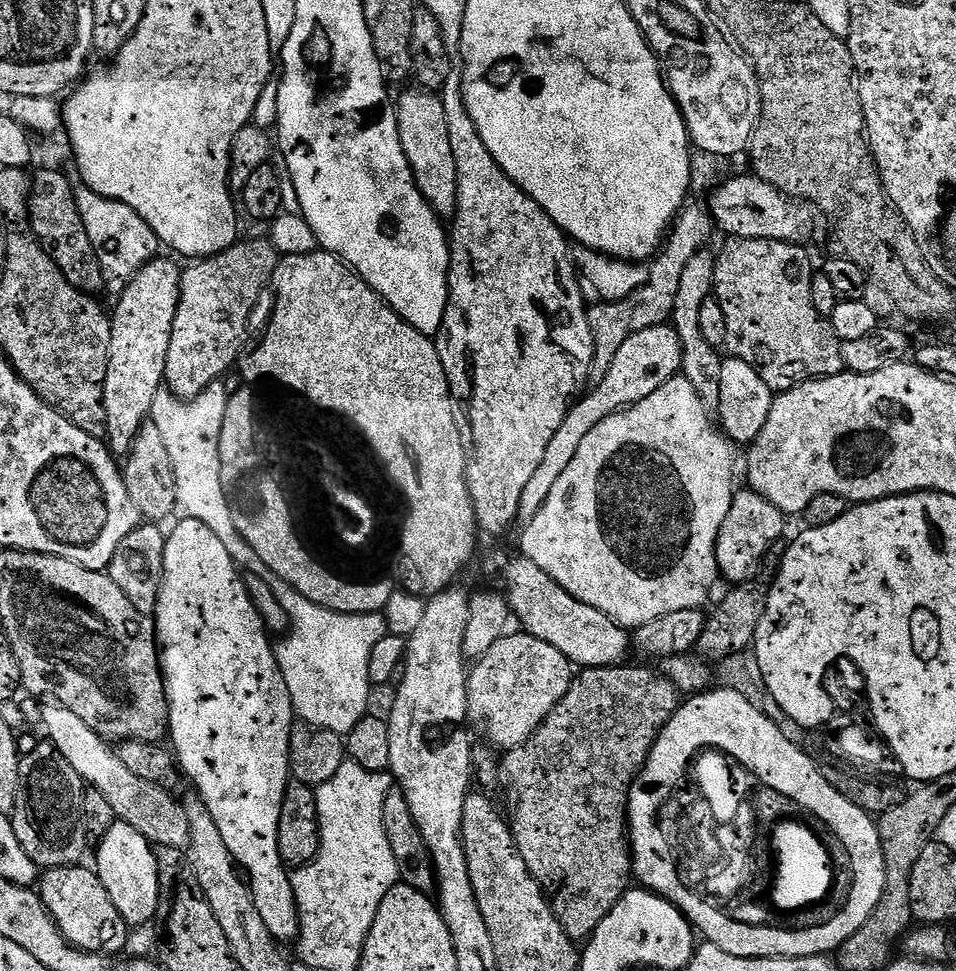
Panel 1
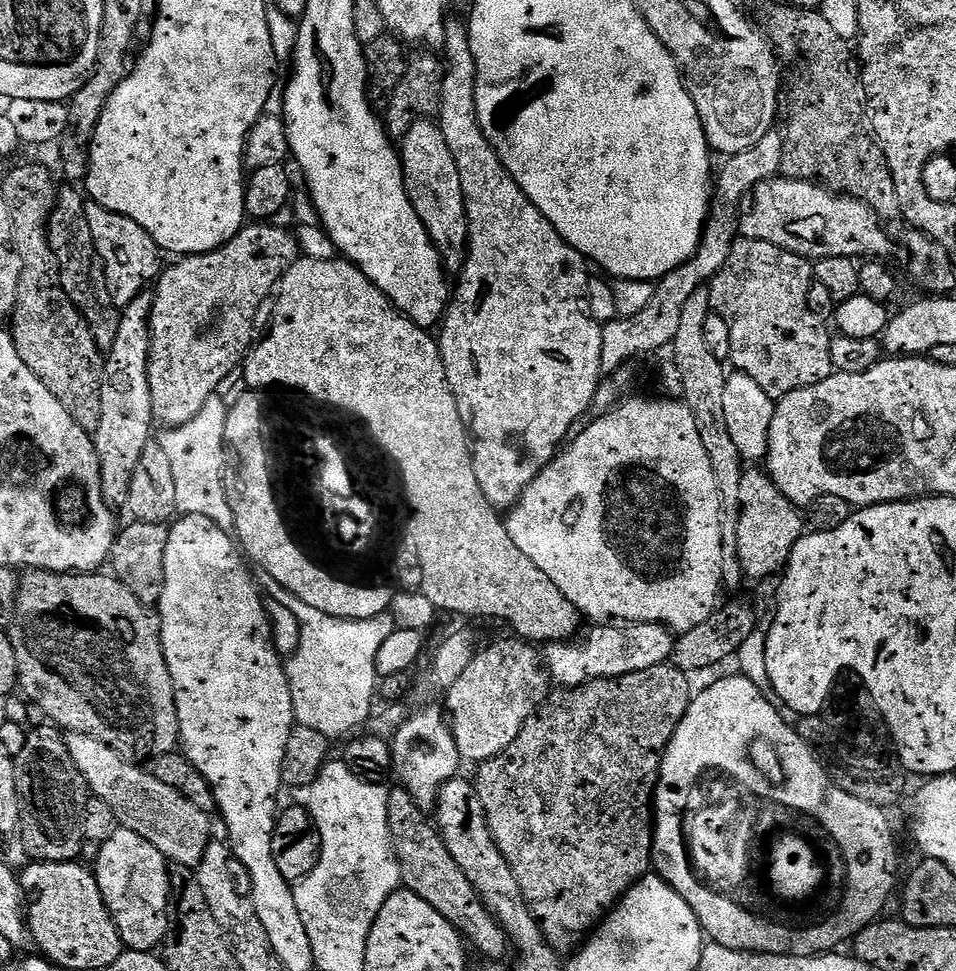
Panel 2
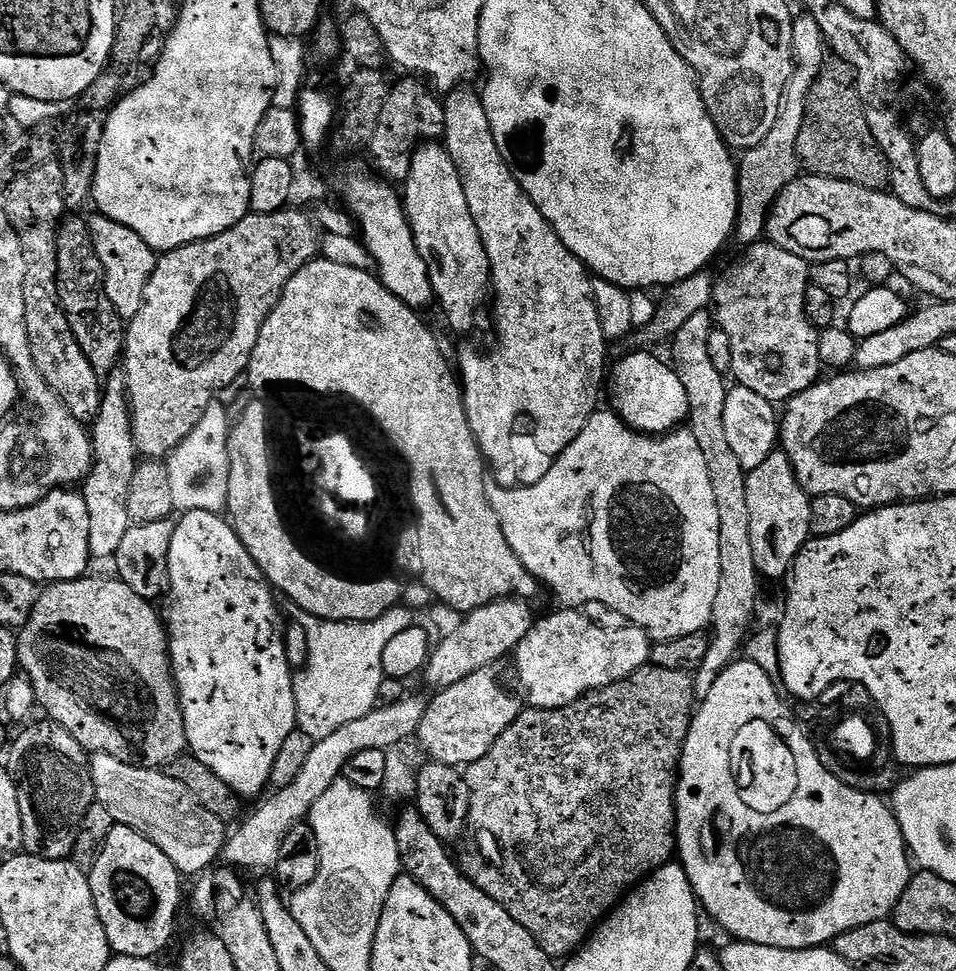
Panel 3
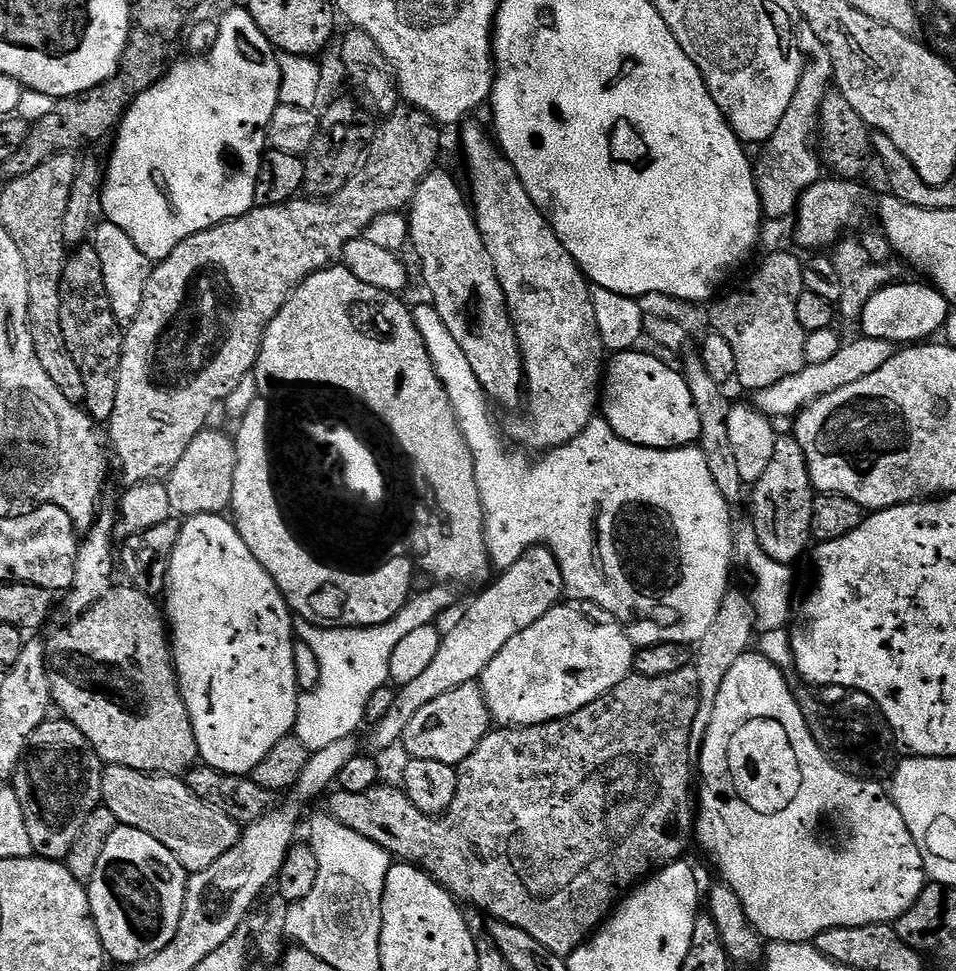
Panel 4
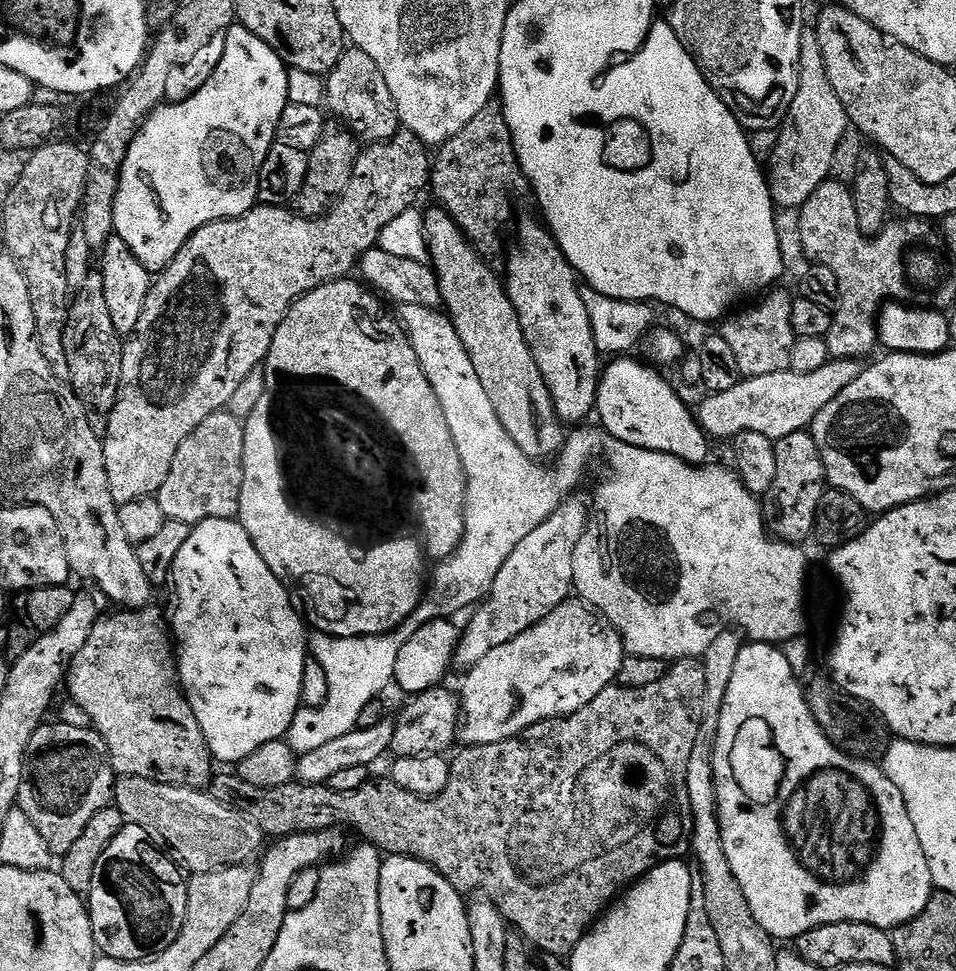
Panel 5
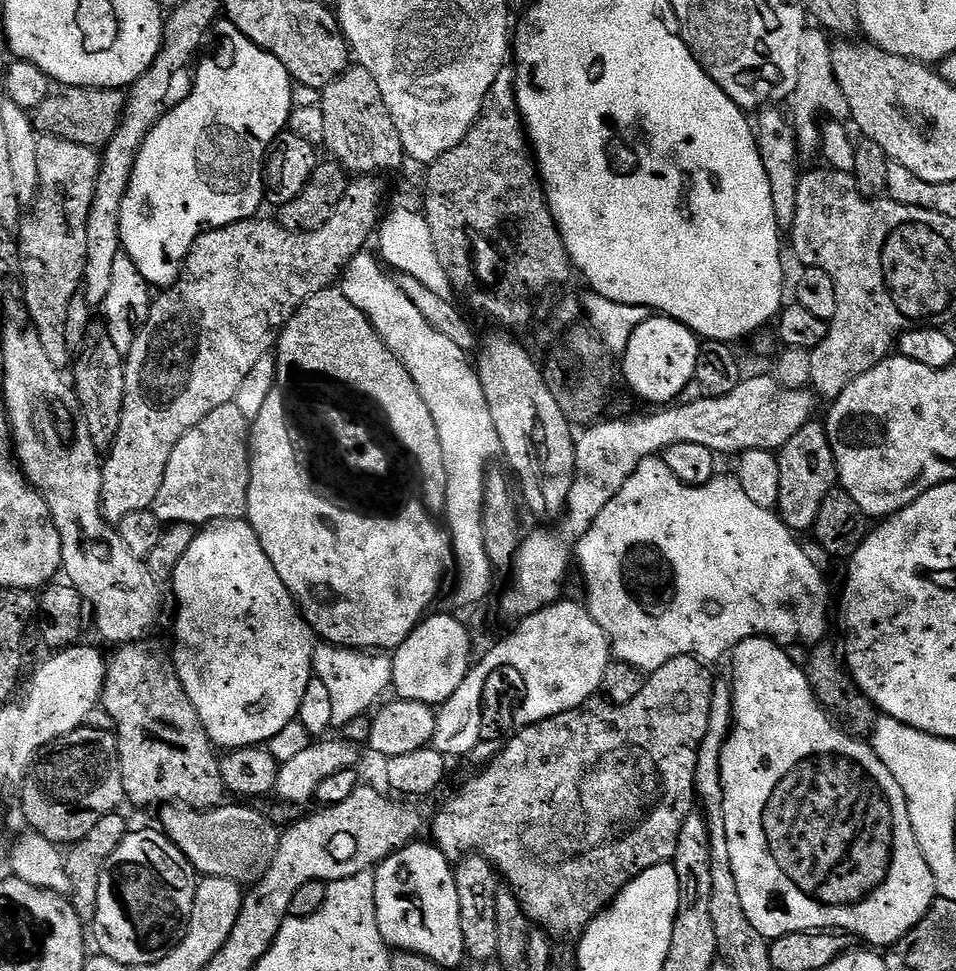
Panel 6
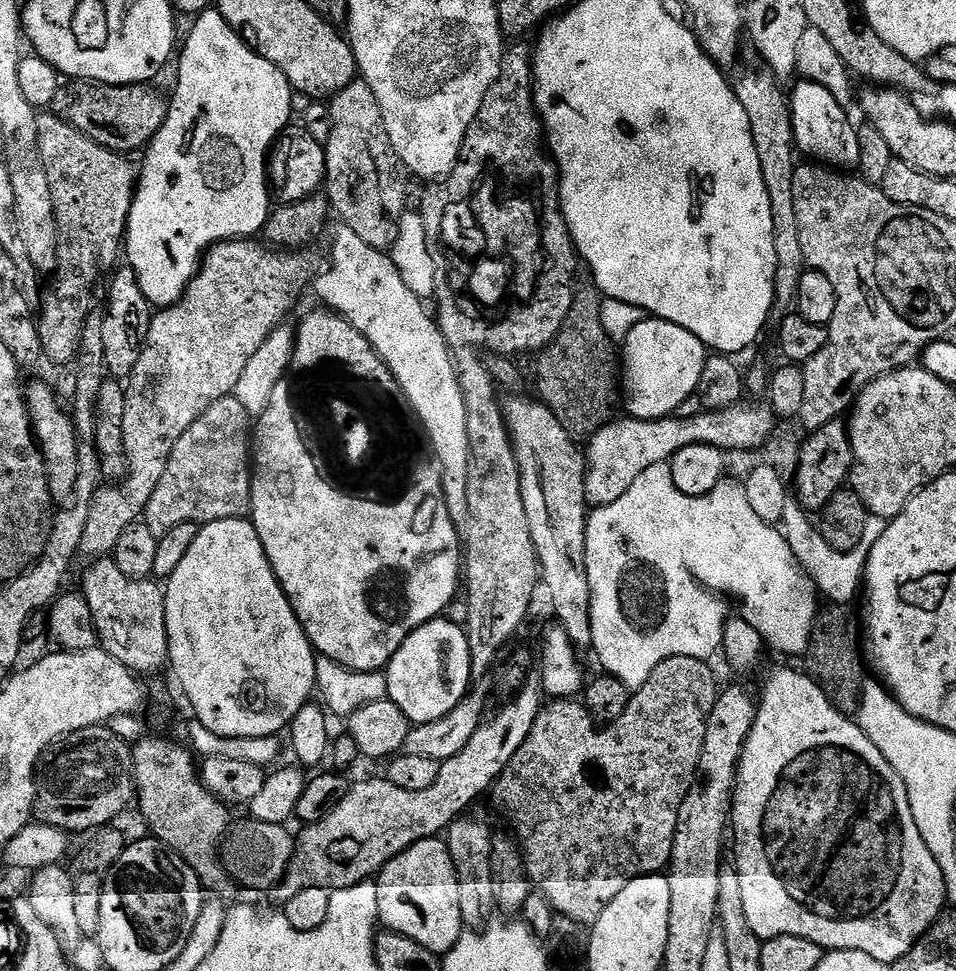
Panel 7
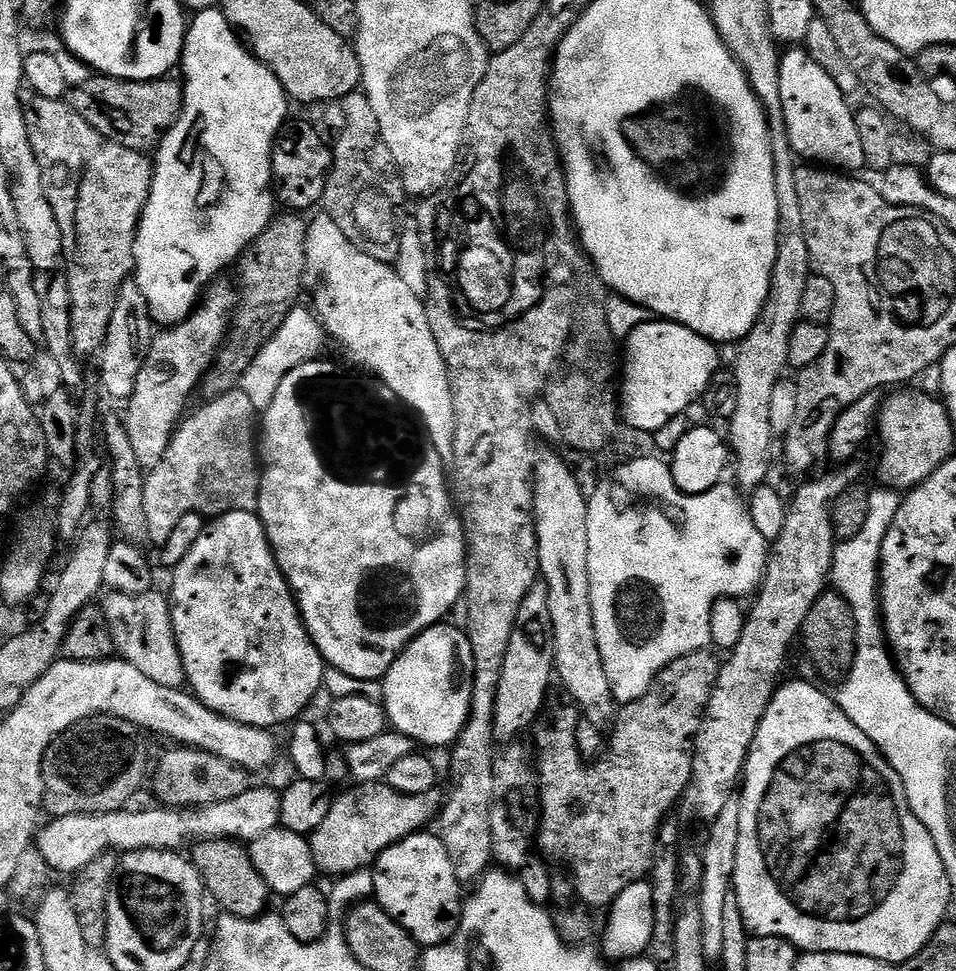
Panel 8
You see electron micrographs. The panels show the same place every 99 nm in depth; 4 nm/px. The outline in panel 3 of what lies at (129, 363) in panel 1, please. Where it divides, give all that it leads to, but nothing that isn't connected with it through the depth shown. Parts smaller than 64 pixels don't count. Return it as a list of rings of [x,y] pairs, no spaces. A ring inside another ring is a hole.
[[[117,370],[107,377],[100,397],[100,409],[90,425],[90,435],[92,471],[82,482],[82,495],[86,502],[86,510],[90,514],[90,550],[95,559],[111,561],[118,546],[122,546],[122,537],[126,534],[126,530],[133,525],[130,510],[126,510],[126,502],[130,502],[130,482],[134,482],[138,463],[138,453],[132,433],[132,412],[128,408],[128,387],[124,381],[123,371]]]

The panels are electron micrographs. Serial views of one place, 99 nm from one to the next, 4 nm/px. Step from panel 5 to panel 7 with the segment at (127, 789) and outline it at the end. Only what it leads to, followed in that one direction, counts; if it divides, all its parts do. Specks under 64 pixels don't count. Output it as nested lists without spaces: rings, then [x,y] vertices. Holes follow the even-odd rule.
[[[253,818],[246,819],[245,824],[240,824],[229,831],[222,844],[222,863],[224,869],[231,874],[241,889],[253,888],[256,892],[267,893],[280,883],[280,879],[286,874],[286,870],[292,861],[292,850],[294,847],[293,833],[288,833],[288,828],[283,824],[274,822],[262,822]]]

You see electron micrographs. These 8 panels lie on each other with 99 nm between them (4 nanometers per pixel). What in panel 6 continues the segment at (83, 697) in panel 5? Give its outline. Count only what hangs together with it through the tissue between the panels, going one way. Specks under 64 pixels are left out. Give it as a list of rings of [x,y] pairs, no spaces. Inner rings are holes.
[[[152,642],[121,644],[113,652],[116,653],[112,657],[109,655],[106,660],[102,707],[113,719],[125,797],[136,804],[155,806],[167,806],[175,802],[197,810],[221,807],[226,800],[220,769],[221,757],[178,678],[171,655],[155,648]]]

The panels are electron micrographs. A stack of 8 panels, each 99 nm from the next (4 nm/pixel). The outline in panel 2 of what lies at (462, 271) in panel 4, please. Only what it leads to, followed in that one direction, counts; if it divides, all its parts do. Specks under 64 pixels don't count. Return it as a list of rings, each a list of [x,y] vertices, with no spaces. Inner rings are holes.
[[[432,118],[414,122],[399,141],[398,151],[410,202],[414,210],[418,210],[418,218],[422,218],[422,226],[426,226],[430,234],[441,264],[449,273],[459,273],[468,256],[468,219],[462,178],[458,178],[454,154],[450,154],[450,146],[446,146],[446,138],[442,138],[439,123]]]

